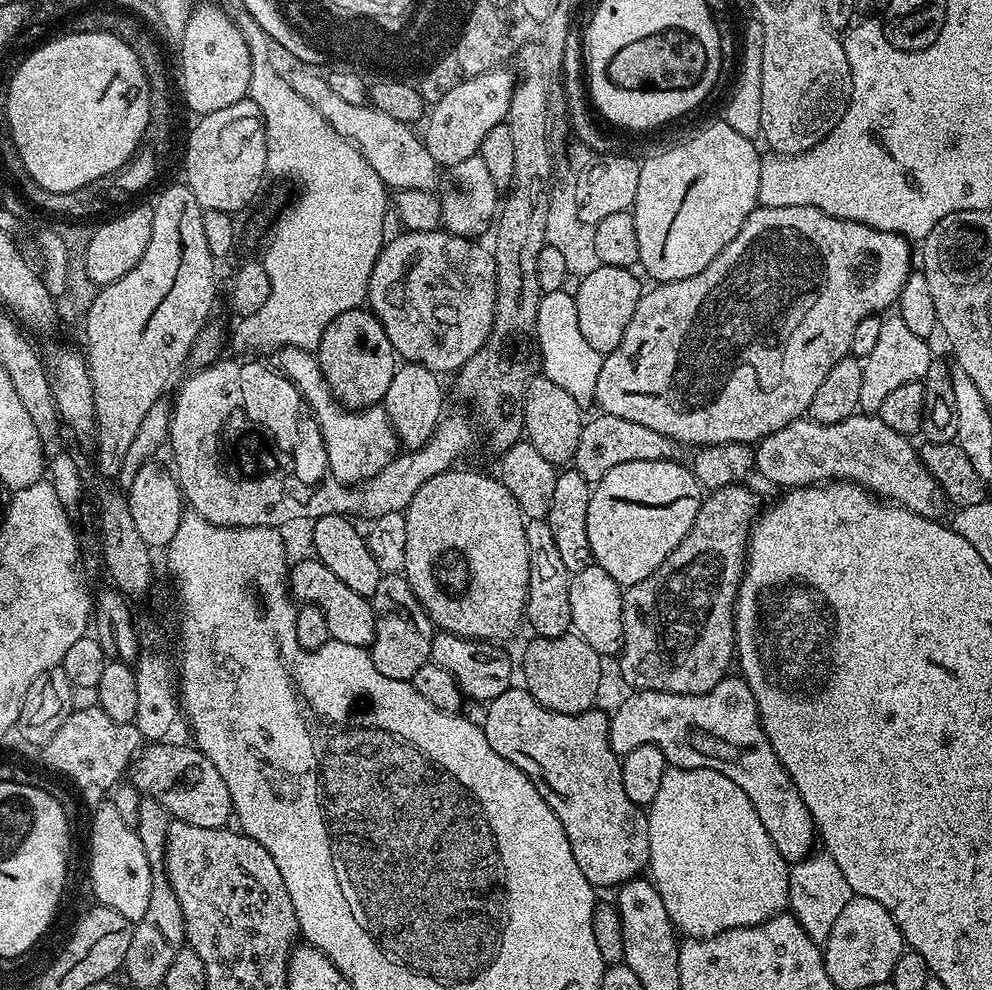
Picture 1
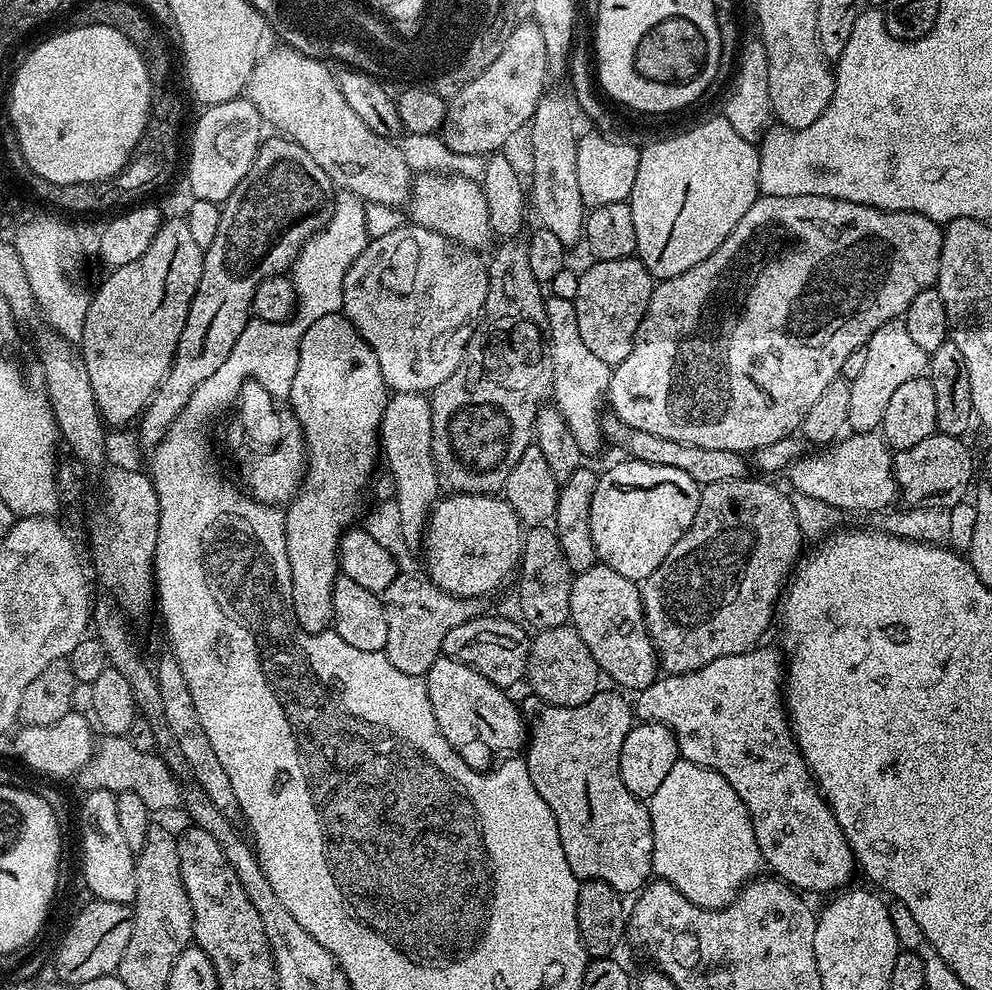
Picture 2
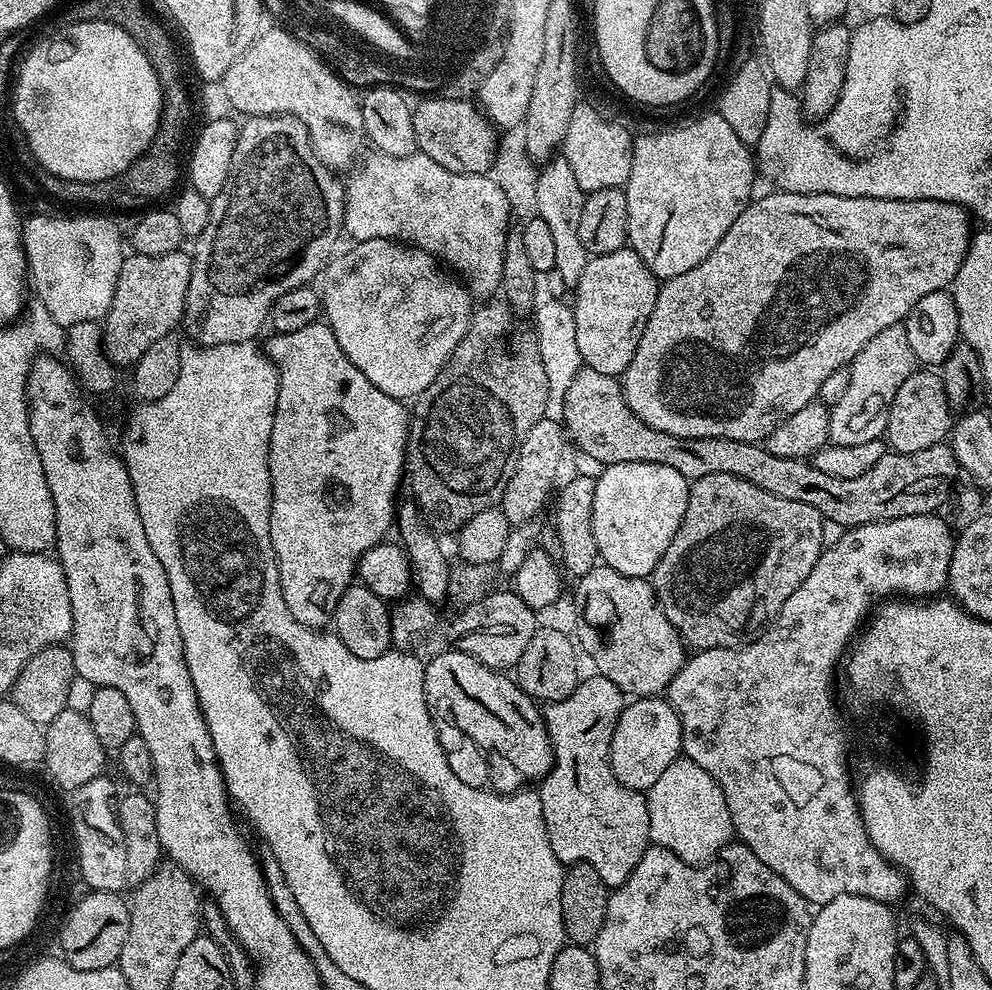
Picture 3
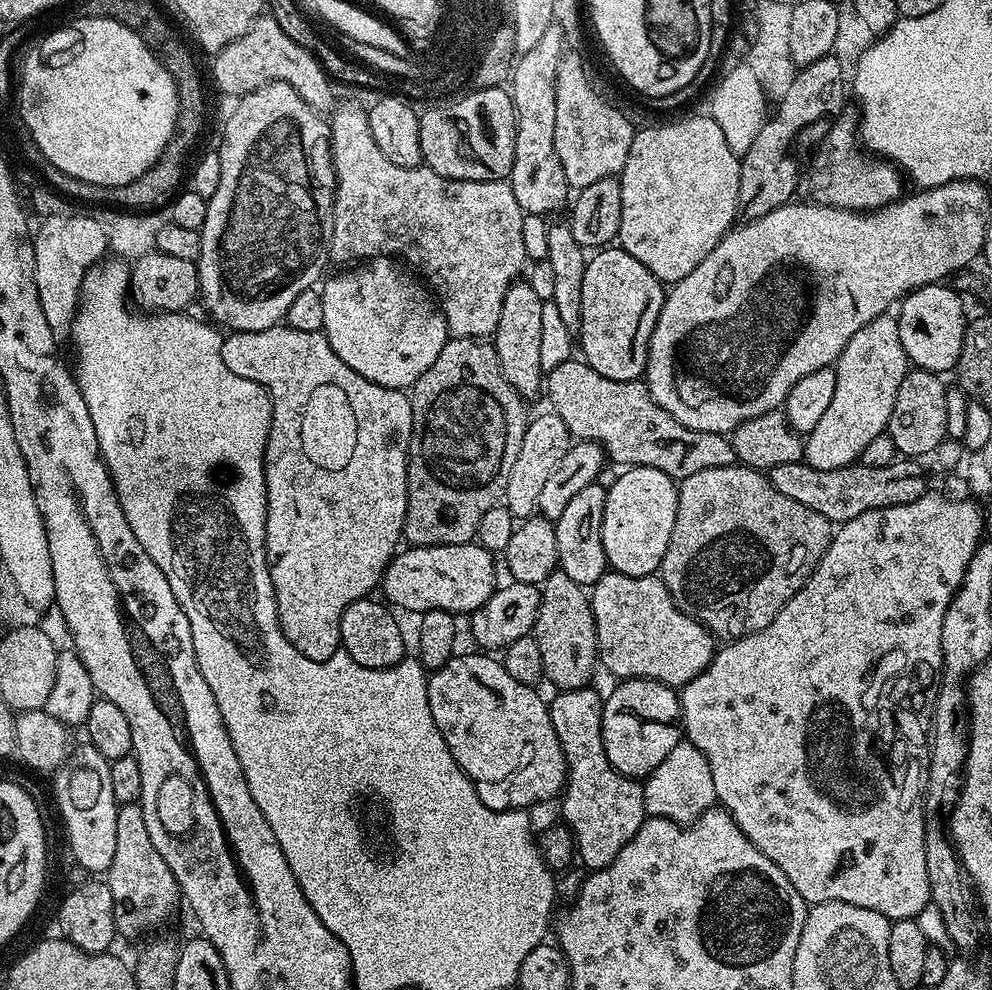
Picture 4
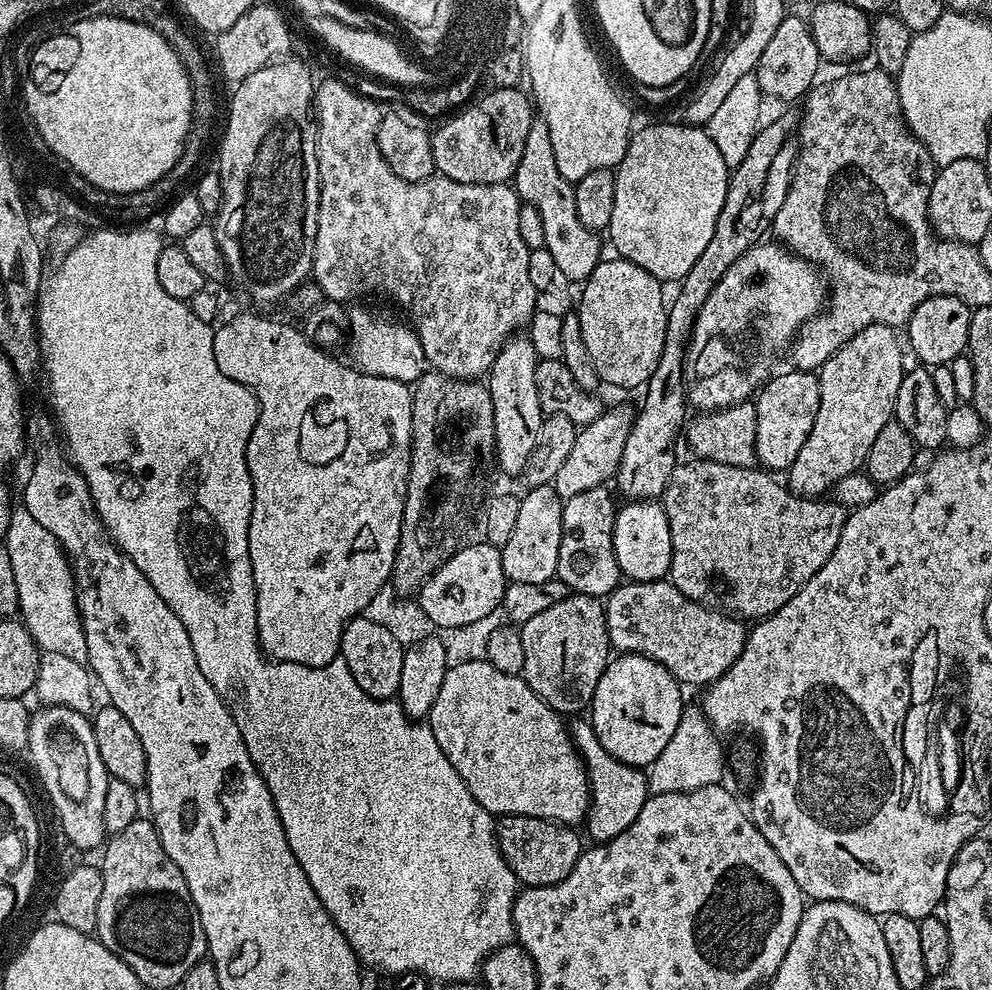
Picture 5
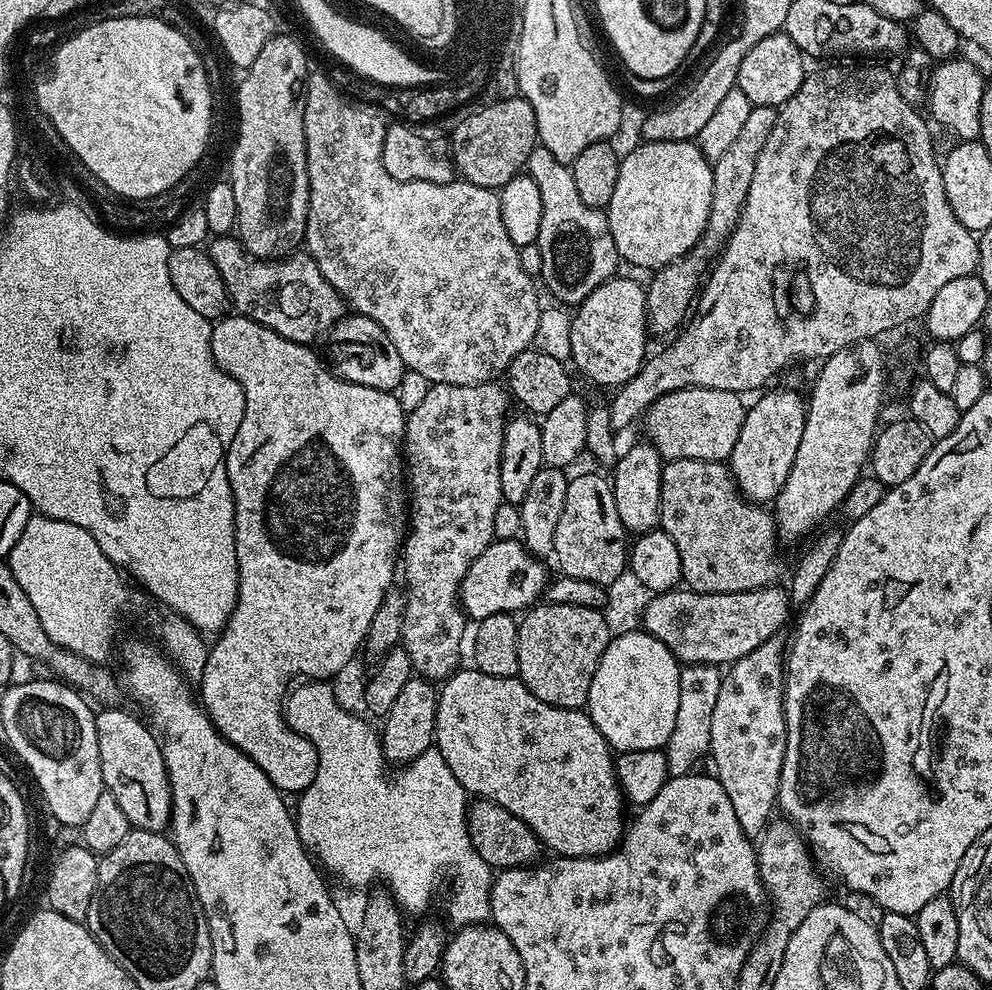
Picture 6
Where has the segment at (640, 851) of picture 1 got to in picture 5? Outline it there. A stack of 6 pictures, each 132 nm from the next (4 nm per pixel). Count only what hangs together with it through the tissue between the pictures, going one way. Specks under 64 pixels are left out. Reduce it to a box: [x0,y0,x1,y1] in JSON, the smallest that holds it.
[570,718,650,842]

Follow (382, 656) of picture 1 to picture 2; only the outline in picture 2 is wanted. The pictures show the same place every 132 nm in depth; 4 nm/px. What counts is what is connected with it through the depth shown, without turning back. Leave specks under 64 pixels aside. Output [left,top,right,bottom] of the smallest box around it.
[382,570,486,677]

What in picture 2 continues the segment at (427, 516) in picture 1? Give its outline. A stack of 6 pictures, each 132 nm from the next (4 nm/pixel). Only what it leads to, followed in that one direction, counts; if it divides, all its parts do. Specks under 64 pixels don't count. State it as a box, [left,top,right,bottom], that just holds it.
[422,492,522,598]

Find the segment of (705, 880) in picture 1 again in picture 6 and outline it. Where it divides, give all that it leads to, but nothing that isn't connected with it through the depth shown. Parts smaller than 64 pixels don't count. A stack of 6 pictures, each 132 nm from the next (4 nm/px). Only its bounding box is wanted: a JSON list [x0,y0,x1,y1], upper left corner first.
[664,664,724,776]

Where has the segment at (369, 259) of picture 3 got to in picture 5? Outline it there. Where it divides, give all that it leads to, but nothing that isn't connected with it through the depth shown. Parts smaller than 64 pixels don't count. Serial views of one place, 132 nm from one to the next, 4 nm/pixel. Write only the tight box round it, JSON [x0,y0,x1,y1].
[346,308,426,386]

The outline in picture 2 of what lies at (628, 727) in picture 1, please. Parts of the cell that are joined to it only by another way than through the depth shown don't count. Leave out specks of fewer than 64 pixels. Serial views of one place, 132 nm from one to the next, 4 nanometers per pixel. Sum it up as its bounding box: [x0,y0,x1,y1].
[634,646,858,894]

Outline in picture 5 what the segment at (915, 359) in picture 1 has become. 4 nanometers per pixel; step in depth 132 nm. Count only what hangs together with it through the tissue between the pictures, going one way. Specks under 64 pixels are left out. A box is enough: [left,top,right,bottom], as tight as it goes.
[786,324,906,498]

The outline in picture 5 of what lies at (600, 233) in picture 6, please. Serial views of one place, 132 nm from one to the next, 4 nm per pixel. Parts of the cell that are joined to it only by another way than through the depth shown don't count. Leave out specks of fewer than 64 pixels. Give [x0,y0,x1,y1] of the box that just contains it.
[514,119,602,282]

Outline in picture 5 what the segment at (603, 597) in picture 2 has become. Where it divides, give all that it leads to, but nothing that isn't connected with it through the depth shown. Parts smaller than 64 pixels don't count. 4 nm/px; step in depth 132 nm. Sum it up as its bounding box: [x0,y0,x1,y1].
[604,579,749,686]

